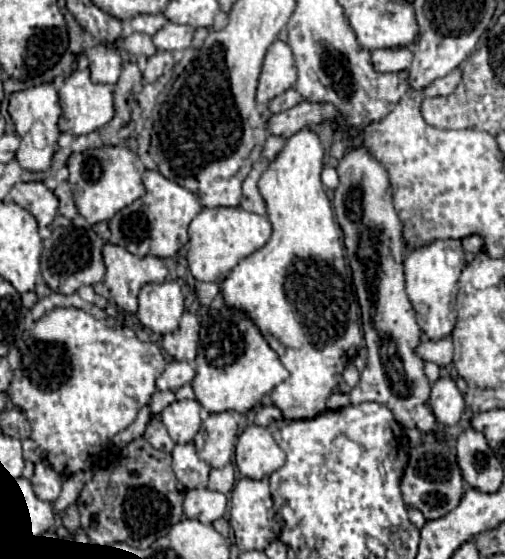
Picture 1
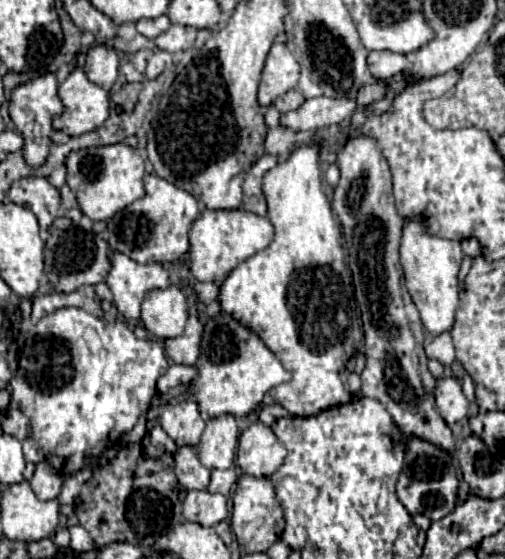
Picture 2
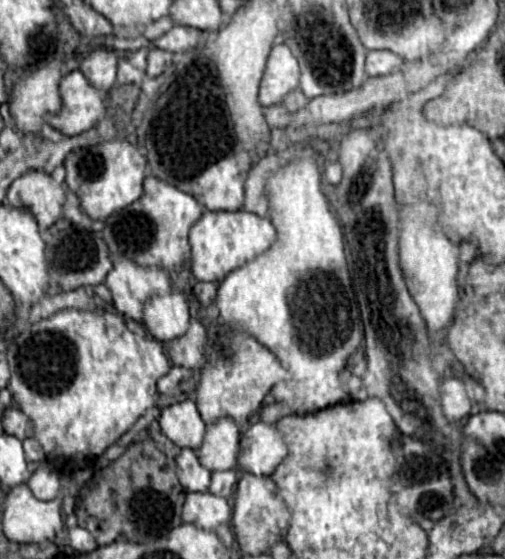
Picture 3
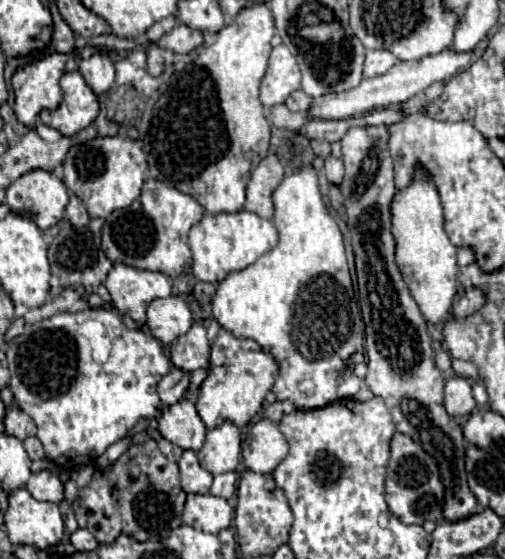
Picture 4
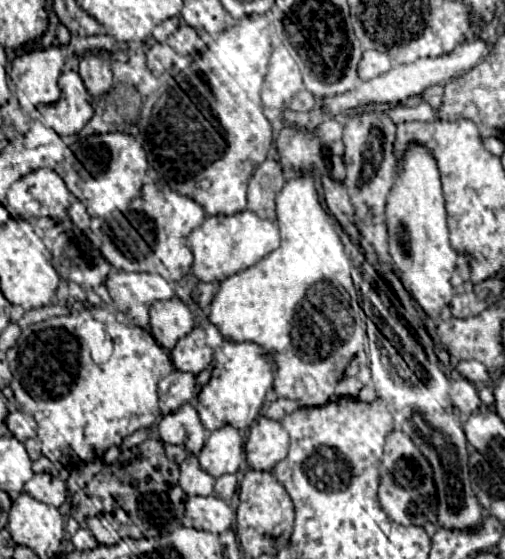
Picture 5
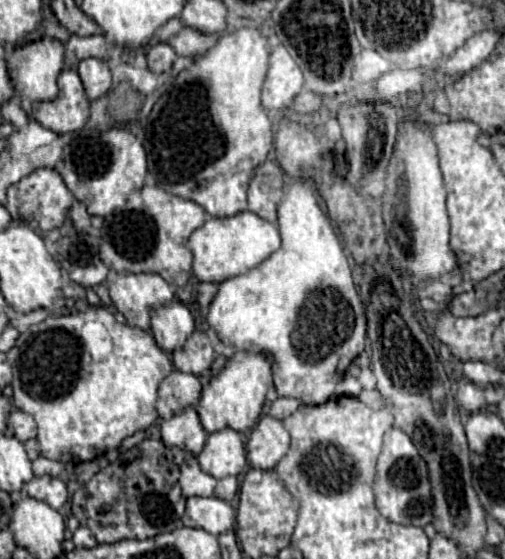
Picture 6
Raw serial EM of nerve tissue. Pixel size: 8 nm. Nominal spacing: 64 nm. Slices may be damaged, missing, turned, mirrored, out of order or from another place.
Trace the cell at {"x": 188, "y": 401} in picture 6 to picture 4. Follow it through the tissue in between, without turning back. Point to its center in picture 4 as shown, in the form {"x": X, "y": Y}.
{"x": 175, "y": 385}

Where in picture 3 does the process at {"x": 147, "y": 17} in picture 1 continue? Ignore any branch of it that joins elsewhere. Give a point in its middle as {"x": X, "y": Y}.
{"x": 151, "y": 31}

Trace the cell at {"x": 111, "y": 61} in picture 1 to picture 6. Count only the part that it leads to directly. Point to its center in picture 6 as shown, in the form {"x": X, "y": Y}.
{"x": 96, "y": 79}

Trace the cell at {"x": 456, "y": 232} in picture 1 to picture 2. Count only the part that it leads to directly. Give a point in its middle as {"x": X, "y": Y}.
{"x": 455, "y": 178}

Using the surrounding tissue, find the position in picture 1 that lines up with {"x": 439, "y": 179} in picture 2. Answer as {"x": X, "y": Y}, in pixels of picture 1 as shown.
{"x": 439, "y": 179}

